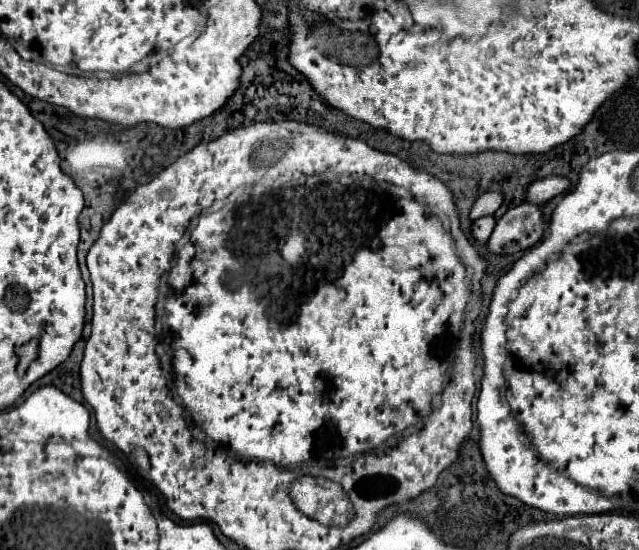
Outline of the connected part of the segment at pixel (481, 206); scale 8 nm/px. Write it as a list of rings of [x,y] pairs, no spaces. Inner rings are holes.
[[[485,192],[471,208],[469,212],[469,218],[471,220],[477,220],[477,218],[483,218],[483,216],[493,216],[495,210],[503,204],[503,194],[501,192]]]

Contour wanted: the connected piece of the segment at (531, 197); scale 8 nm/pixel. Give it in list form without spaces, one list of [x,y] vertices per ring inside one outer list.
[[[547,176],[547,178],[541,178],[541,180],[535,180],[527,192],[525,192],[525,202],[531,202],[531,204],[537,204],[537,206],[543,206],[547,204],[551,198],[555,198],[557,194],[565,192],[569,188],[569,180],[567,178],[561,178],[561,176]]]

